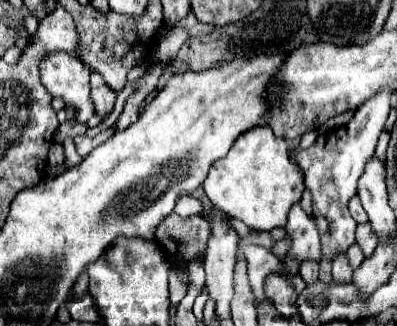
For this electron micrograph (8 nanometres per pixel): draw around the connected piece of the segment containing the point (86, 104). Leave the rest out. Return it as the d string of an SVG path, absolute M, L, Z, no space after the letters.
M66 52L44 56L40 74L46 90L52 96L62 98L68 108L74 108L78 122L88 122L88 118L92 118L94 106L90 98L90 70L76 56Z

